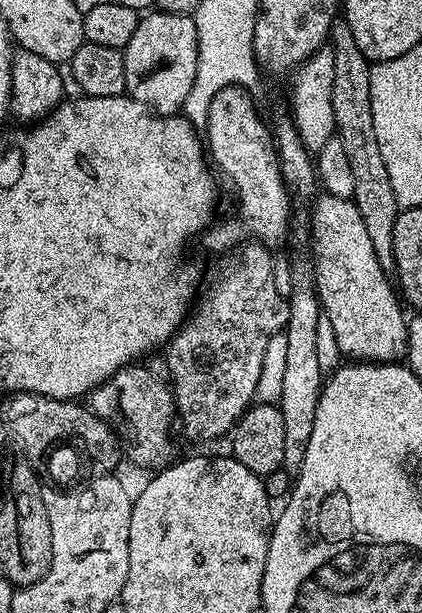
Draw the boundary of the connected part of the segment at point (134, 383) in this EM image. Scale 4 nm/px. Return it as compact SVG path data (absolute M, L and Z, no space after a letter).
M130 364L119 373L113 374L99 386L94 386L87 395L87 405L93 413L98 414L104 422L113 427L123 454L126 454L137 466L142 466L148 472L164 470L174 461L173 442L169 439L169 425L175 422L175 394L170 383L164 377L160 378L153 370L141 366L145 364Z

